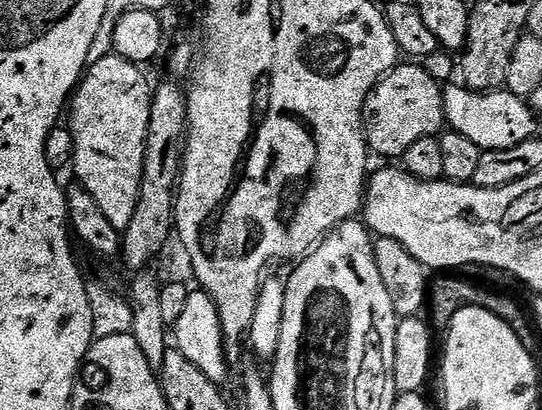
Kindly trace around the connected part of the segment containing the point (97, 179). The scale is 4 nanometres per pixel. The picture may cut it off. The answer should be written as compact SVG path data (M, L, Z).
M111 54L102 57L102 61L97 63L89 63L80 82L76 84L76 90L70 99L70 111L72 107L72 123L70 122L70 130L72 140L74 141L74 153L72 154L71 170L76 170L75 182L86 189L86 193L90 193L90 197L94 197L94 201L98 204L98 209L102 209L102 213L106 217L106 221L110 221L110 225L114 225L114 229L118 229L121 233L130 225L130 221L134 221L134 205L138 205L138 193L140 192L140 182L142 181L142 169L144 168L144 146L148 140L148 130L150 129L150 113L152 112L152 93L153 84L148 84L148 79L143 75L141 68L137 64L131 63L123 59L121 55Z

